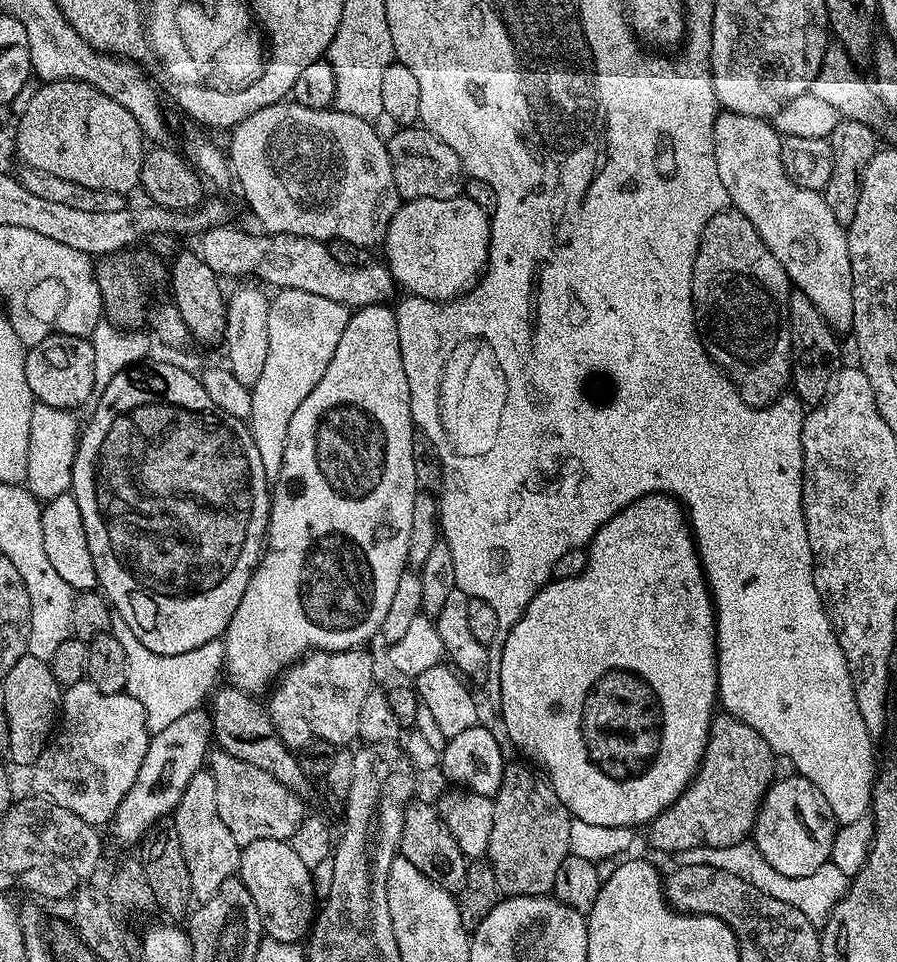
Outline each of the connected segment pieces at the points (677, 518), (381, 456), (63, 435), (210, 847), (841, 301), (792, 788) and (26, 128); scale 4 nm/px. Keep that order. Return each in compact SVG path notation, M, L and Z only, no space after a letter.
M652 492L649 496L638 498L596 531L596 537L587 545L586 551L586 570L574 578L552 580L545 584L530 606L526 606L522 618L518 618L516 625L508 632L502 646L502 690L498 711L504 719L504 732L512 739L513 746L522 755L529 756L524 758L537 769L544 768L543 775L575 819L594 822L594 826L635 829L636 824L651 824L654 817L665 812L682 795L684 787L695 776L700 760L704 757L708 727L712 724L714 709L718 704L716 609L708 590L708 581L704 579L700 556L696 553L696 542L688 517L675 496Z
M387 303L371 304L352 312L346 330L342 330L338 350L334 350L334 358L330 358L330 366L326 366L326 374L322 374L322 382L318 382L318 386L314 386L314 390L306 394L302 406L298 406L298 410L294 410L294 418L290 418L290 426L286 430L286 450L282 454L282 470L278 470L278 478L270 488L267 551L261 555L256 569L252 571L250 582L242 594L242 602L238 602L238 610L234 610L234 618L230 618L222 637L226 676L229 676L228 680L233 687L241 688L246 693L260 694L288 665L296 663L309 650L341 652L347 648L367 645L367 640L379 633L382 618L386 618L386 610L390 610L390 602L394 599L398 578L402 578L406 570L410 522L414 518L414 498L418 491L411 457L411 434L414 425L410 410L410 382L406 382L406 370L402 370L402 350L398 346L398 322L395 311L388 307Z
M33 403L30 414L30 454L26 458L26 487L41 502L58 498L63 492L71 489L76 447L80 445L82 435L82 424L81 421L76 421L76 415L75 411L66 408Z
M201 770L186 782L182 798L174 813L178 839L182 842L182 855L186 858L186 870L190 870L192 895L197 901L209 900L226 878L237 875L241 867L241 845L234 842L234 834L226 830L226 822L218 818L218 786L214 786L211 772Z
M721 111L714 122L714 158L718 162L718 178L722 178L722 186L726 186L731 207L746 214L746 218L754 222L754 230L758 230L762 242L766 242L770 254L774 254L774 258L782 262L782 270L786 270L789 281L804 292L806 298L814 302L814 306L818 306L833 332L851 333L854 298L848 257L848 233L845 225L834 218L830 206L826 206L823 191L802 189L787 177L782 164L781 141L780 133L765 117Z
M791 775L773 779L760 804L751 839L774 870L790 878L802 878L831 861L838 825L834 810L830 810L830 802L826 802L826 794L805 776Z
M49 80L39 86L41 88L29 98L20 116L20 124L15 125L15 155L20 160L24 159L27 167L54 174L57 178L78 182L96 190L131 193L131 188L135 189L140 183L146 151L146 137L138 122L134 122L134 114L130 114L126 106L118 106L114 98L106 98L102 90L77 80Z

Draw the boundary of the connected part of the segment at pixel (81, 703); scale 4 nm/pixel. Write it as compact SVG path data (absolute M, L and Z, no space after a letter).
M82 679L65 689L61 695L61 711L53 736L30 770L33 791L74 812L92 825L107 825L138 776L149 739L145 710L136 698L127 692L102 692L90 680Z

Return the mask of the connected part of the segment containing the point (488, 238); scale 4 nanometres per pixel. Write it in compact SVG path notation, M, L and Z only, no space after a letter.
M461 194L454 198L418 198L401 203L384 235L383 259L392 272L393 281L405 289L405 293L427 300L449 301L476 283L488 266L488 247L492 241L489 213L476 200L467 200Z

